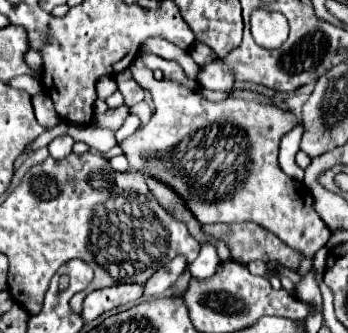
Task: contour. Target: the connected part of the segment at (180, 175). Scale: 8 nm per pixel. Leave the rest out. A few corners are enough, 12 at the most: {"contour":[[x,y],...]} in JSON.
{"contour":[[140,60],[150,122],[120,144],[200,224],[304,254],[330,228],[278,166],[292,112],[210,102]]}

